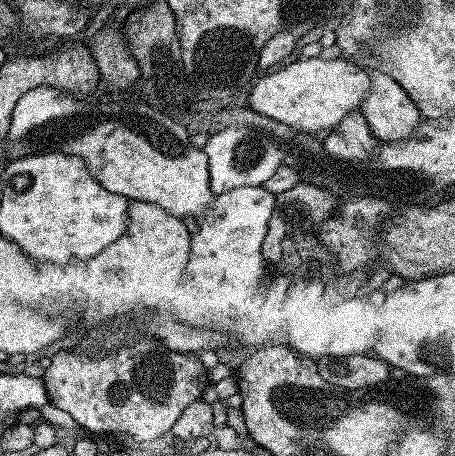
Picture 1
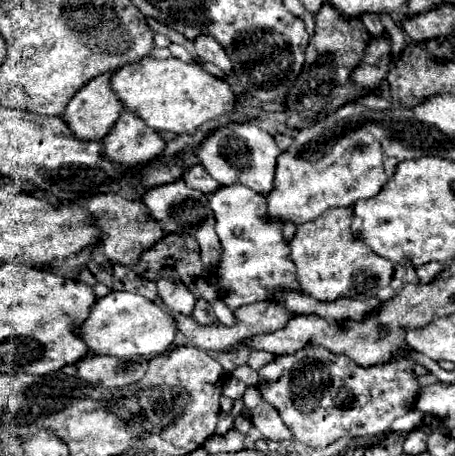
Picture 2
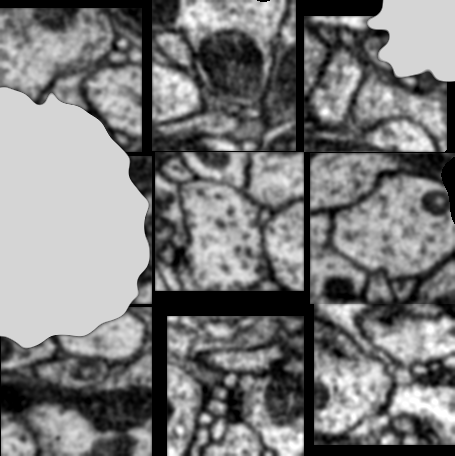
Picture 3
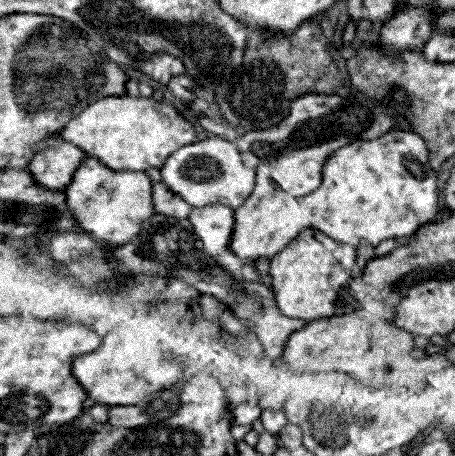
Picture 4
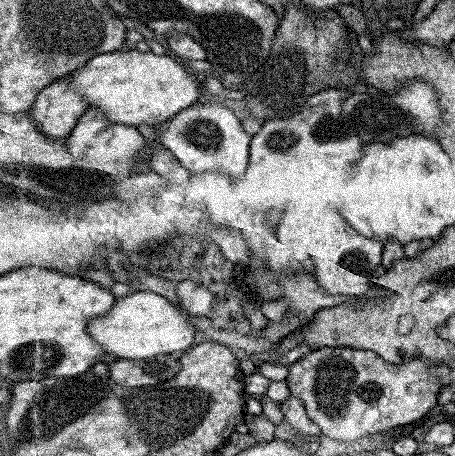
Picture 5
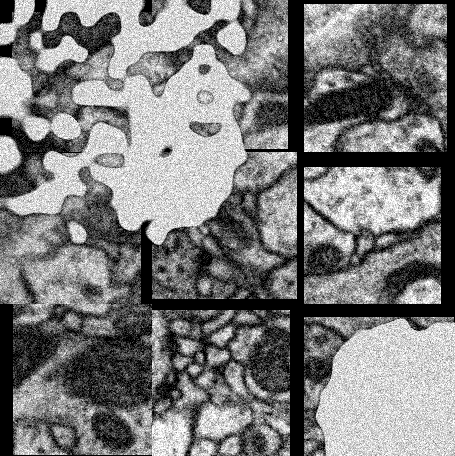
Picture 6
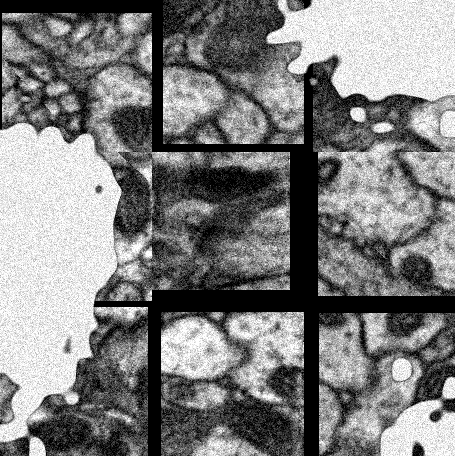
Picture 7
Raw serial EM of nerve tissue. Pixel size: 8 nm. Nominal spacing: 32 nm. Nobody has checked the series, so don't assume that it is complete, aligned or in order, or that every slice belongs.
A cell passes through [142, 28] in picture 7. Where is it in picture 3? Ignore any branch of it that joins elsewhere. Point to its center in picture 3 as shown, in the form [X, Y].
[146, 294]

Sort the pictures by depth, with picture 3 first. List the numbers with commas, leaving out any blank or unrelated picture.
3, 1, 2, 7, 5, 4, 6

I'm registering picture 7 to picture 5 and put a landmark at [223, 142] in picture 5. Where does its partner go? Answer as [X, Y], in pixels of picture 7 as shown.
[388, 322]

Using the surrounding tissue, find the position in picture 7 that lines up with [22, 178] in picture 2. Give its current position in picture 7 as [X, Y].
[280, 188]

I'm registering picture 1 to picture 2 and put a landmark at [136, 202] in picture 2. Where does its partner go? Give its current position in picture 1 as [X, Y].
[347, 204]

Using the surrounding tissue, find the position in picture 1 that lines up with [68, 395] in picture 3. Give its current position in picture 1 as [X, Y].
[357, 395]

